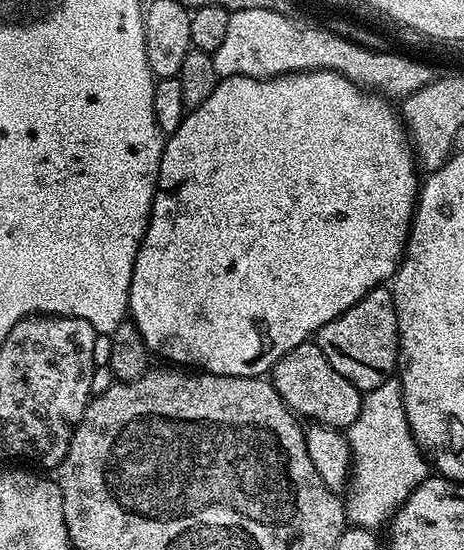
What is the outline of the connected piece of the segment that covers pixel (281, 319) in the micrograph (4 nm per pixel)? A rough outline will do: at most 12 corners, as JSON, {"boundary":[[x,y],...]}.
{"boundary":[[332,69],[168,134],[129,312],[265,377],[388,282],[419,165]]}

